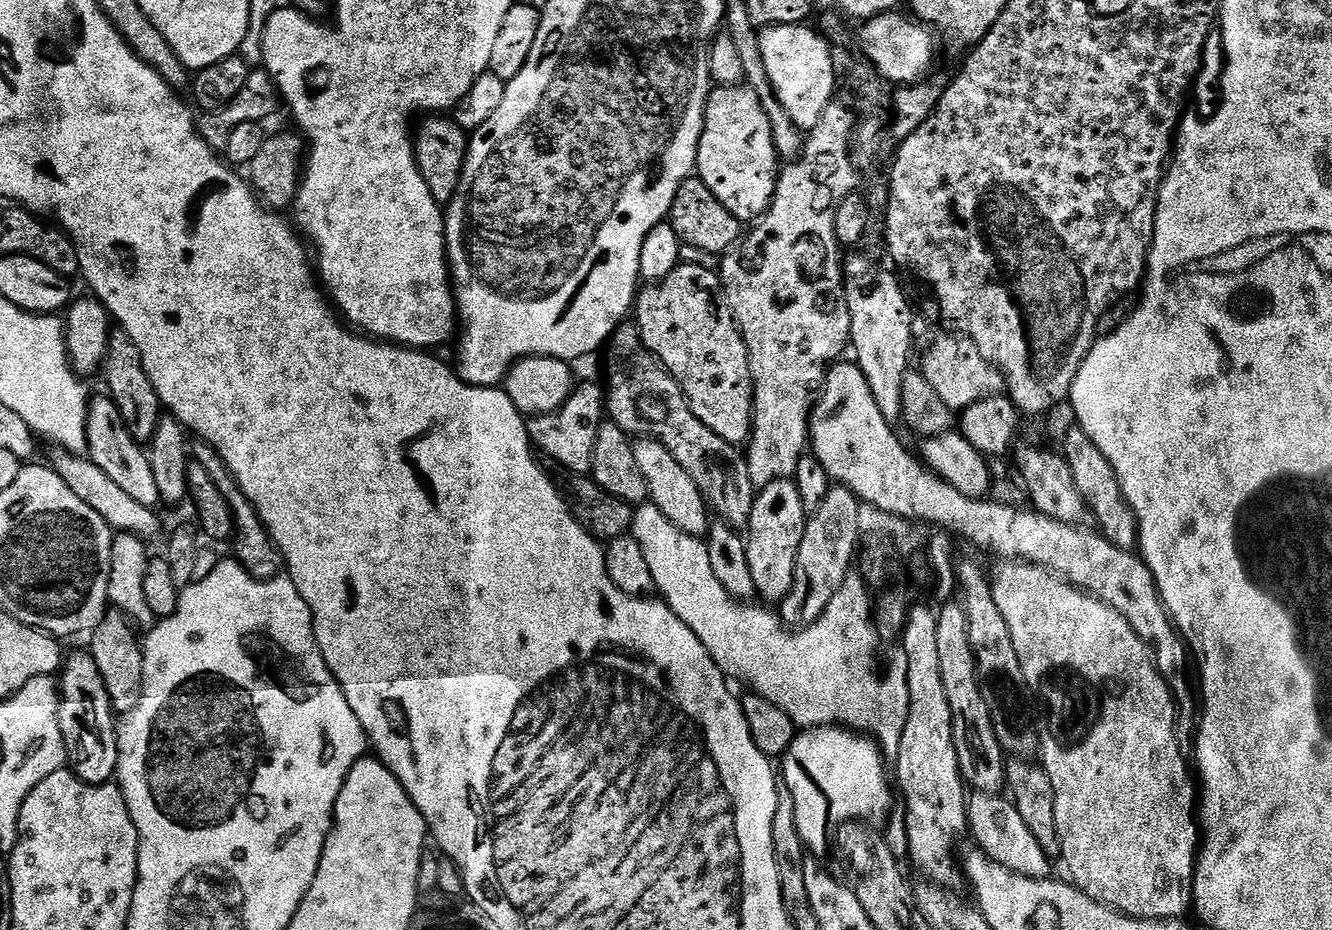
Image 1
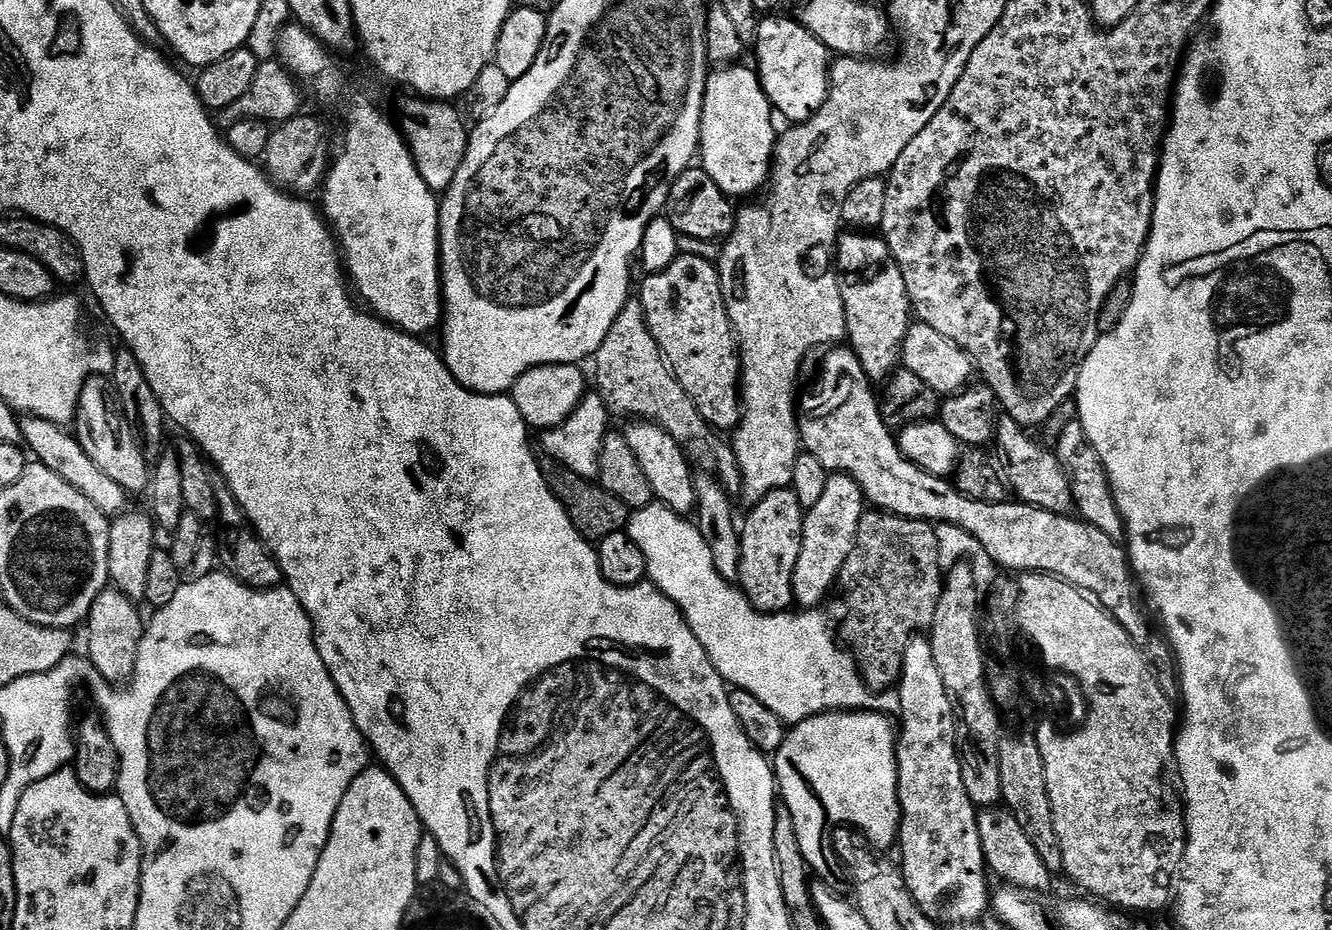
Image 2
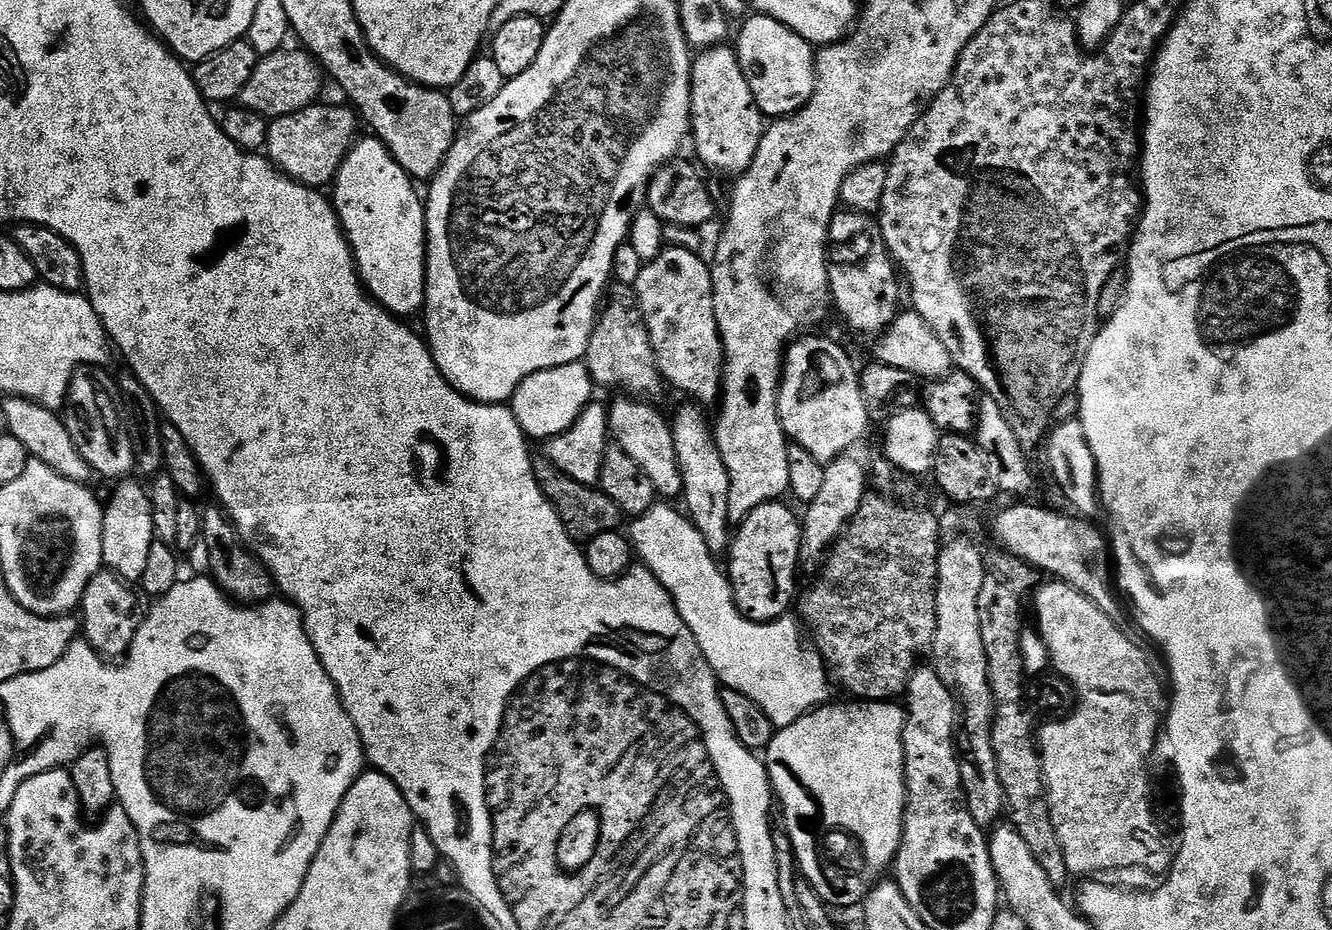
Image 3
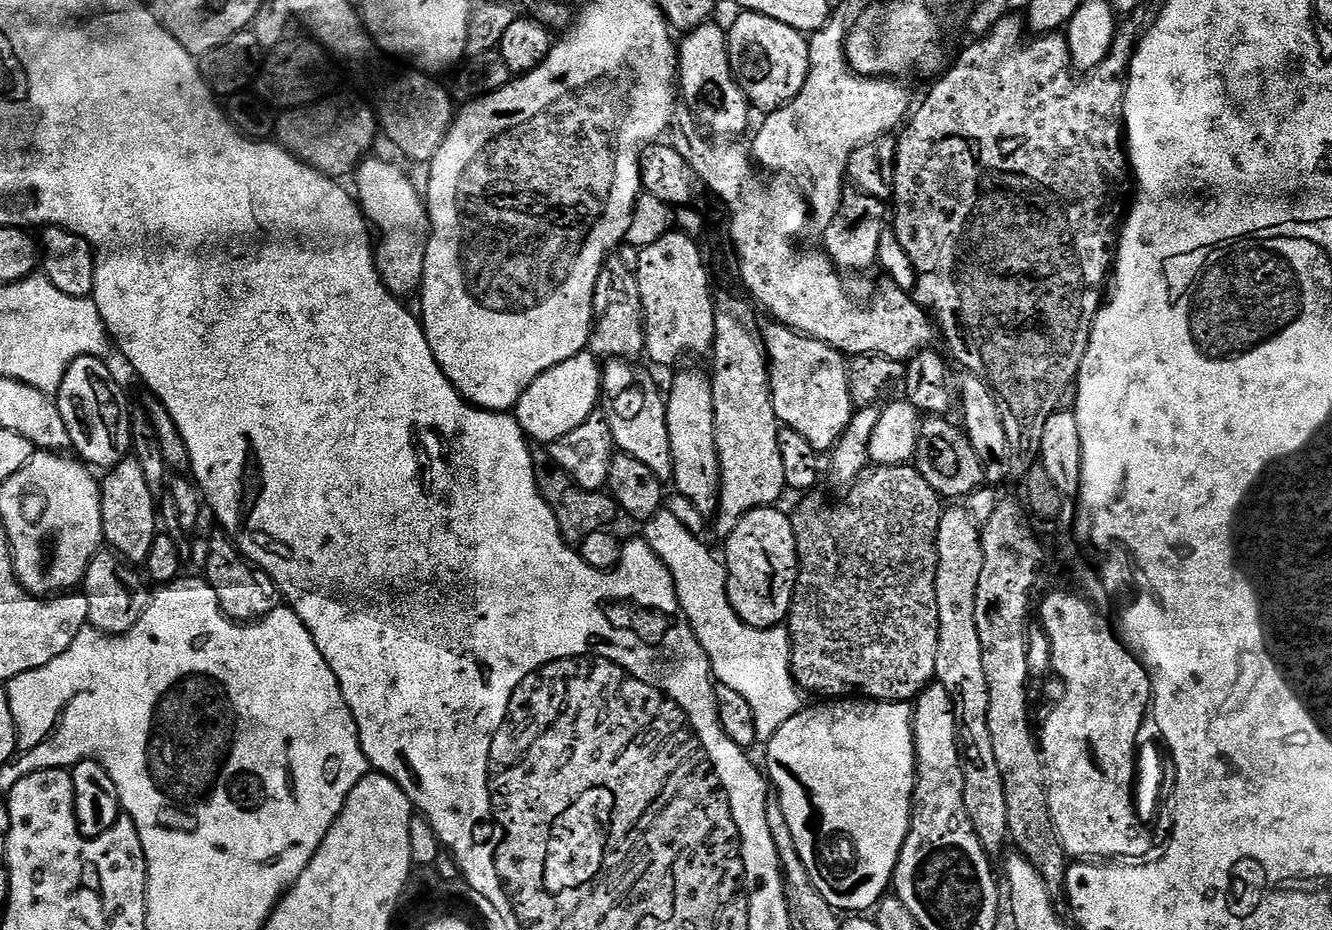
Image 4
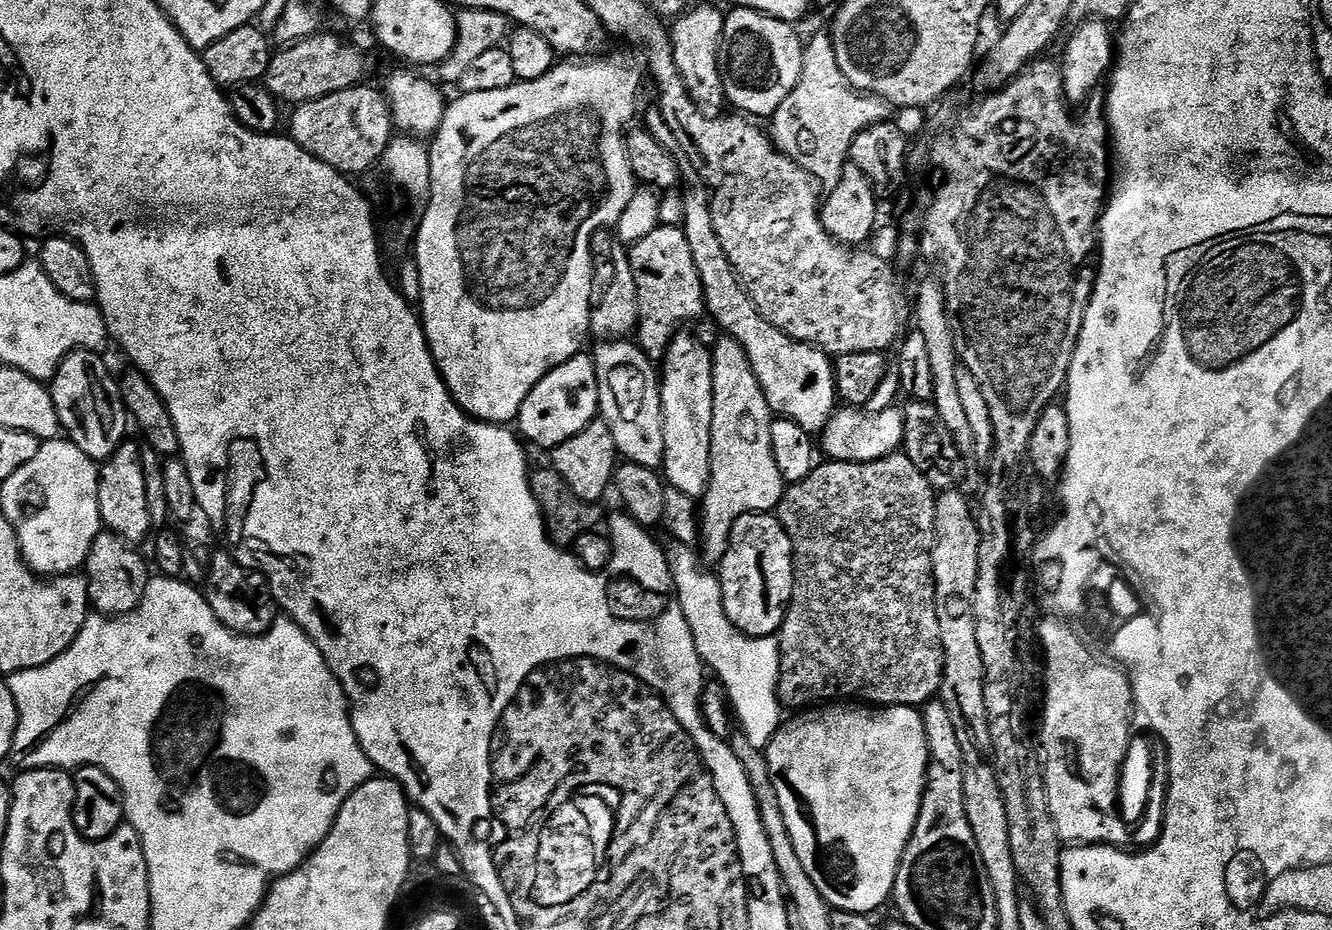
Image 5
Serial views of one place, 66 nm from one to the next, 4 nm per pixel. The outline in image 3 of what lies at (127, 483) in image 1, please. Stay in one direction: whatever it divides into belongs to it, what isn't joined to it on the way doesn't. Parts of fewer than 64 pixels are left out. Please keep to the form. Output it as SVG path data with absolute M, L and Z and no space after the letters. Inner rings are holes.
M100 366L79 368L72 376L68 387L68 398L62 409L62 419L74 438L74 446L86 458L93 473L115 478L128 478L136 467L134 450L128 428L124 425L124 414L120 411L120 390Z

